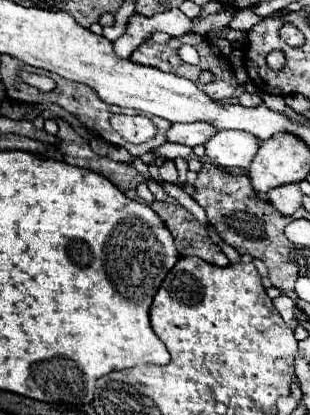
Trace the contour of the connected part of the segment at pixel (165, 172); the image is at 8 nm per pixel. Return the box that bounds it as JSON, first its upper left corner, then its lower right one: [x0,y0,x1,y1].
[158,161,178,183]

